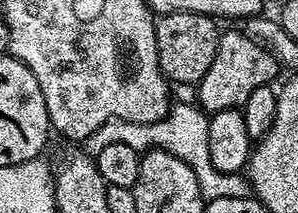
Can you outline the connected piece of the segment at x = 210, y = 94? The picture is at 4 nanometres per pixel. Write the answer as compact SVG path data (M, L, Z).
M244 30L221 31L219 45L215 49L215 61L211 61L211 69L201 78L196 88L197 95L201 98L200 106L206 112L214 113L219 110L231 110L242 107L255 93L255 89L268 87L274 81L279 64L276 57L262 43L252 39Z

